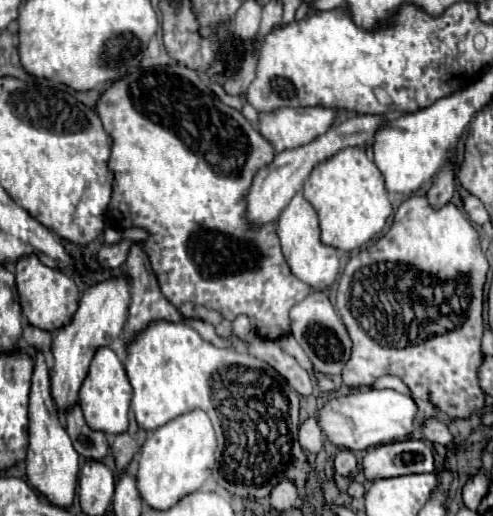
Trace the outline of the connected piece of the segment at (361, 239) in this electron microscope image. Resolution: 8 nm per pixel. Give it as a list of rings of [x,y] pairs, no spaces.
[[[343,148],[333,158],[317,164],[303,186],[303,194],[319,216],[321,242],[345,252],[361,248],[381,234],[393,212],[383,176],[361,148]]]

